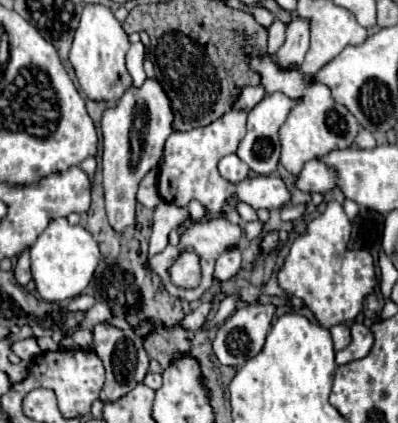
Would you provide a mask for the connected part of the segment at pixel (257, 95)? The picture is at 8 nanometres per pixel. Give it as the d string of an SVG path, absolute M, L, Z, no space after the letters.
M249 86L249 88L237 88L237 100L233 102L233 108L241 108L243 112L251 112L265 96L265 90L261 86Z

